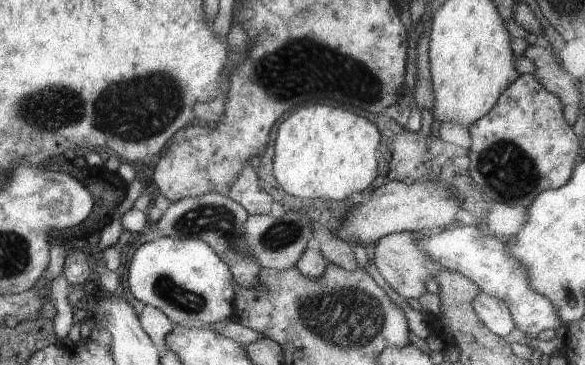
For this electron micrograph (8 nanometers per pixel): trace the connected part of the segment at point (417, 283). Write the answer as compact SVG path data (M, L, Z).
M423 229L419 232L415 231L402 231L401 233L389 233L382 236L374 244L374 256L373 262L379 275L389 284L393 290L409 300L409 298L418 298L421 293L425 292L423 282L433 277L433 272L436 270L427 270L427 267L431 267L432 261L428 256L425 256L416 245L416 238L419 235L430 235L431 233L438 233L440 229Z

